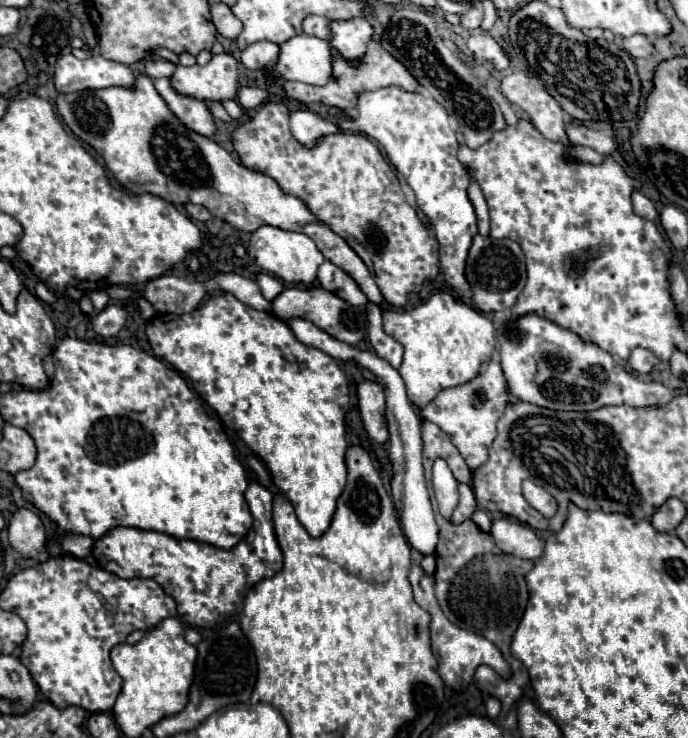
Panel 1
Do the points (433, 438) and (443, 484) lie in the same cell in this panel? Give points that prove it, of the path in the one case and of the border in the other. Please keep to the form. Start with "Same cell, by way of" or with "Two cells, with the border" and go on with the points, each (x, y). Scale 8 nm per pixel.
Two cells, with the border (431, 487), (433, 465), (438, 458), (443, 458), (448, 463), (448, 466), (450, 467), (452, 474), (456, 477), (456, 480), (460, 484)

